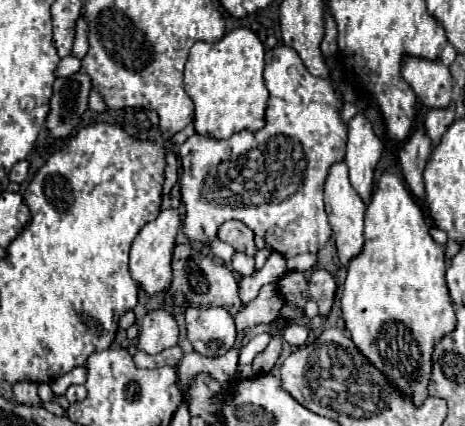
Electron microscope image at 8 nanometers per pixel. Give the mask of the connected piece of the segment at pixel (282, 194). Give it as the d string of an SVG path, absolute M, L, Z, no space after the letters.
M277 46L265 52L265 86L269 90L269 102L265 110L265 126L261 130L243 130L227 140L193 134L181 144L181 202L185 206L183 232L189 240L207 244L217 236L217 228L225 220L237 218L285 258L303 252L319 252L331 238L331 226L323 208L323 182L329 166L345 156L347 130L341 116L343 102L335 94L331 78L311 76L297 52L287 46Z

